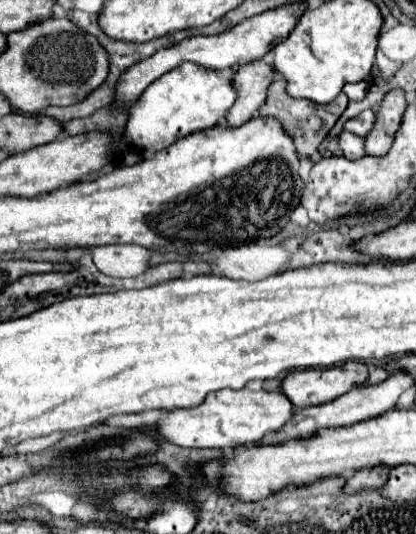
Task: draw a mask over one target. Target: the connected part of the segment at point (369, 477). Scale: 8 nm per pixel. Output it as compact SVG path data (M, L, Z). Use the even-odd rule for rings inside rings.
M377 465L377 469L361 469L361 473L355 473L347 479L343 493L351 495L361 489L381 489L389 479L389 471L391 469L381 469L381 465Z

